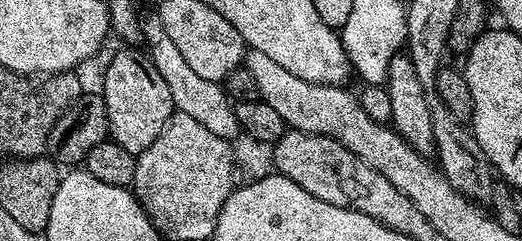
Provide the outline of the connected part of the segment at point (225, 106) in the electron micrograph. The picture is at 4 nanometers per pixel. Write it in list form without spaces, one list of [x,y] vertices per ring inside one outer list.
[[[153,16],[143,26],[143,42],[147,47],[147,53],[155,68],[159,68],[159,76],[163,76],[163,81],[167,84],[167,89],[171,91],[173,109],[178,114],[191,116],[203,128],[215,132],[215,136],[226,140],[233,140],[236,134],[242,133],[241,125],[237,119],[237,112],[234,103],[225,92],[224,85],[211,80],[203,80],[203,76],[198,76],[187,64],[186,58],[175,48],[171,36],[167,36],[167,28],[163,28],[160,18]]]

